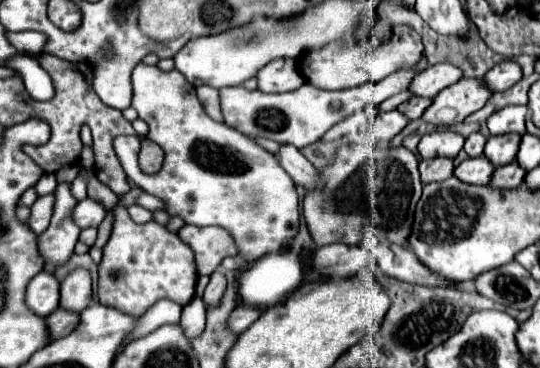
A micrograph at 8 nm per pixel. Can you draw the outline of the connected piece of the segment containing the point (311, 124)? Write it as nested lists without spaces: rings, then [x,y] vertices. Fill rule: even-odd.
[[[398,71],[378,83],[366,83],[366,87],[354,87],[350,91],[318,91],[316,87],[310,87],[308,83],[304,83],[298,91],[280,93],[280,95],[262,93],[258,89],[248,91],[242,85],[236,85],[236,87],[220,89],[220,105],[222,105],[224,123],[238,129],[246,137],[252,137],[252,139],[264,137],[264,139],[278,141],[282,145],[294,145],[302,149],[322,139],[322,135],[332,125],[340,123],[354,111],[366,105],[380,105],[390,95],[406,91],[414,75],[416,73],[412,71]]]

